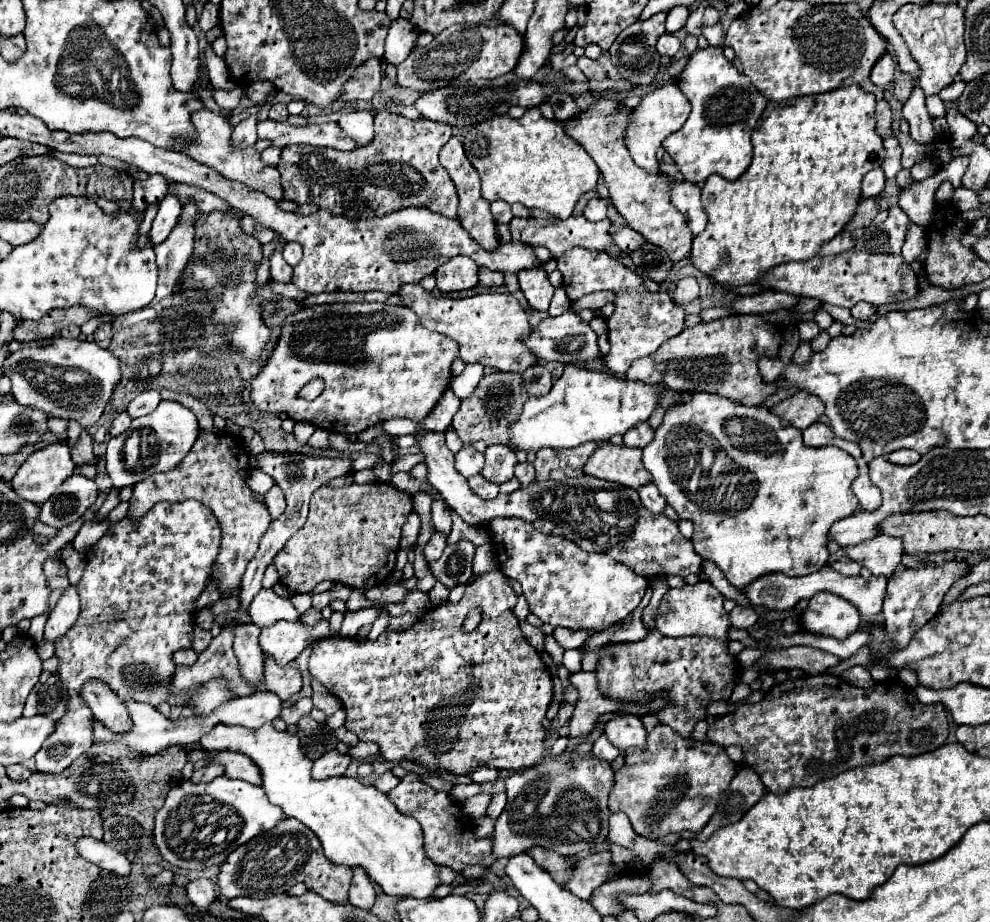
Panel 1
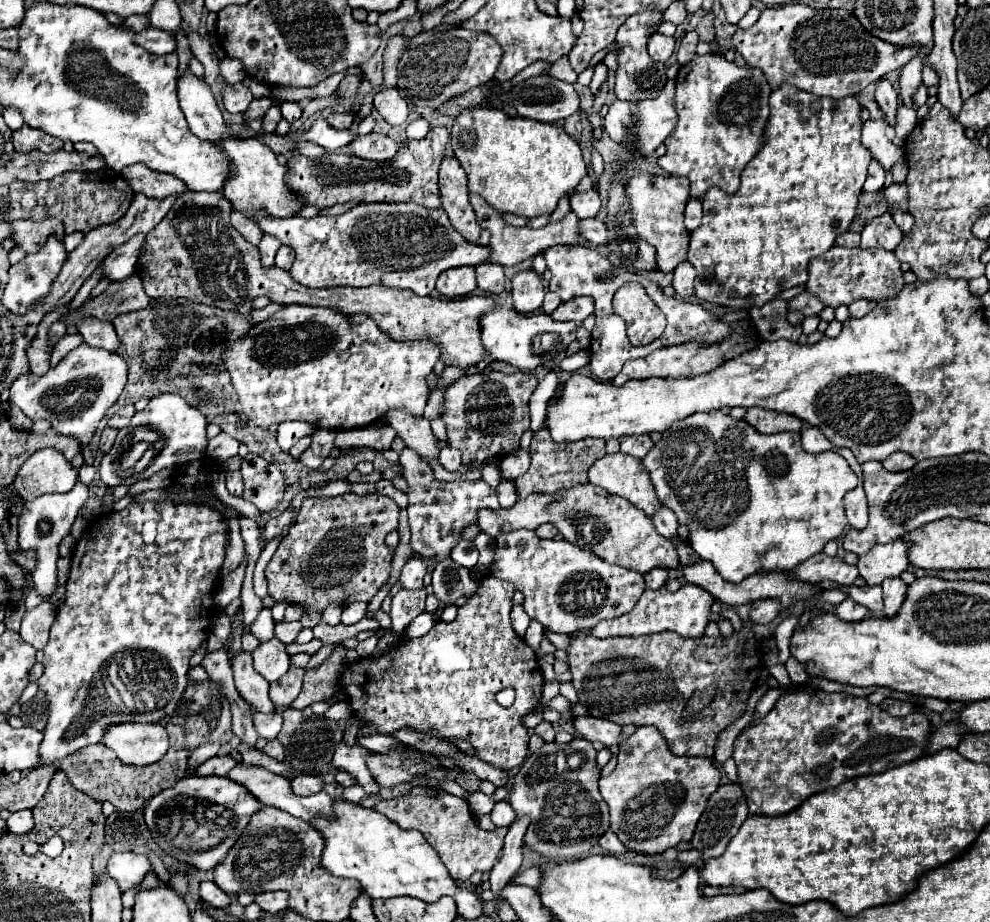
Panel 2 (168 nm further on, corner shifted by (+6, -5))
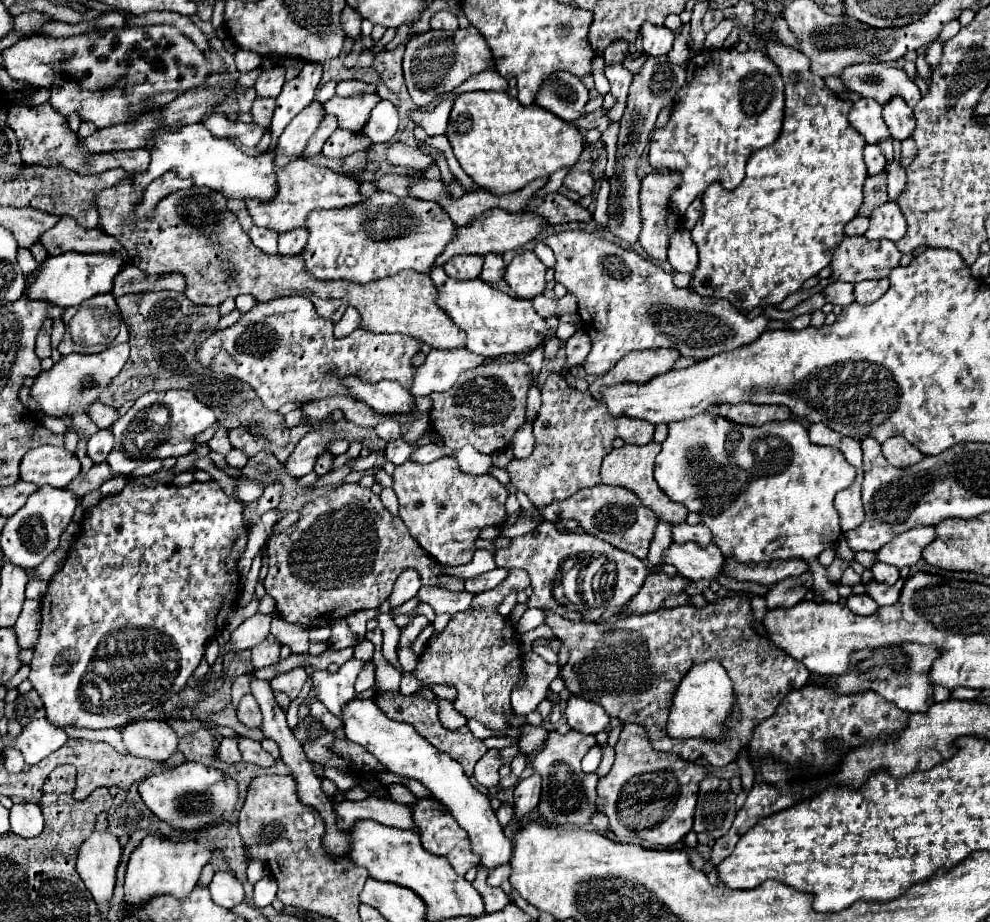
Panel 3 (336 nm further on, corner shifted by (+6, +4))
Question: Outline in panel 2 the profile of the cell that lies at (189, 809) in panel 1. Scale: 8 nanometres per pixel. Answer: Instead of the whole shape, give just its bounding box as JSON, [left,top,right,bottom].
[144,774,262,872]

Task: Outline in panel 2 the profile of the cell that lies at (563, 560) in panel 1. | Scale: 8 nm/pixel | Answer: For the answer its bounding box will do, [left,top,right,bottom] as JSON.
[490,530,646,636]

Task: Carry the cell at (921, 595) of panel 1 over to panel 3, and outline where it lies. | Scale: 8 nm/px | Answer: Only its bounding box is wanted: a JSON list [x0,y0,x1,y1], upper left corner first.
[872,563,900,585]

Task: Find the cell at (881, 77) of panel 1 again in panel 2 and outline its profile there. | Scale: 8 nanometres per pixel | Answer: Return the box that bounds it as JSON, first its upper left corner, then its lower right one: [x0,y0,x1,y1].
[874,78,898,126]

